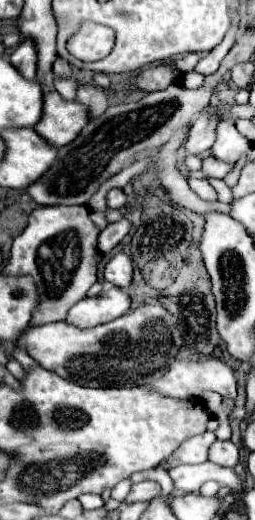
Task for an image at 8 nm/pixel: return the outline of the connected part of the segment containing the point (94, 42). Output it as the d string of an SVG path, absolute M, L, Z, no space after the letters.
M86 21L68 41L68 51L82 61L98 61L114 47L114 31L110 27Z

